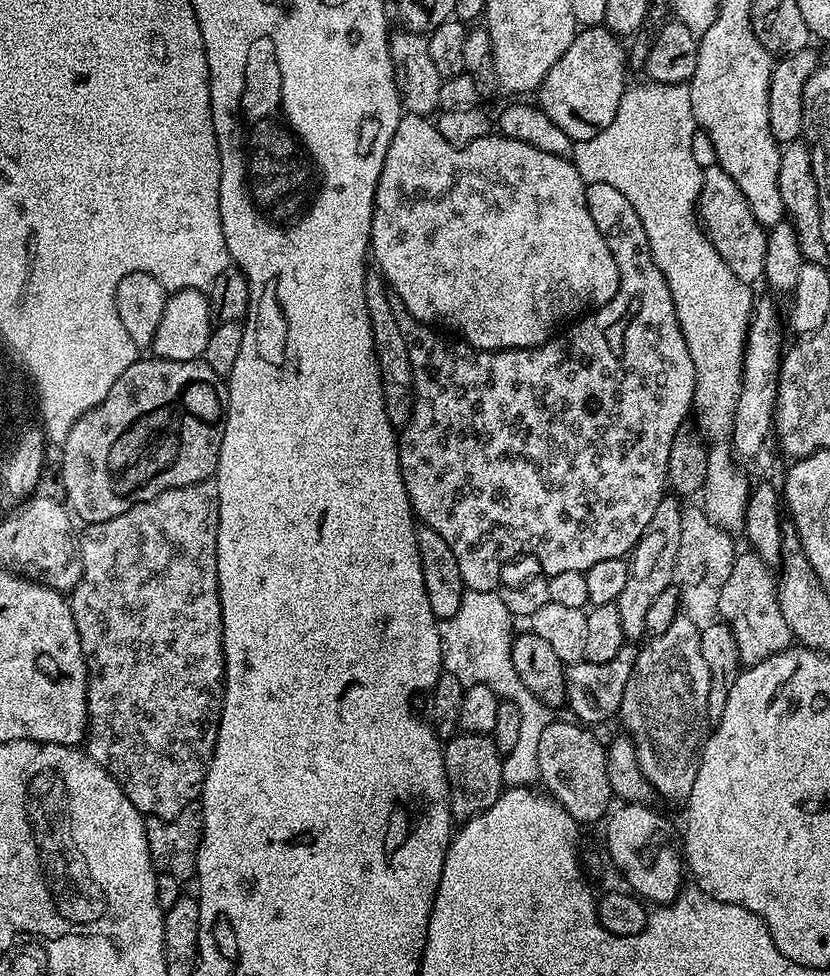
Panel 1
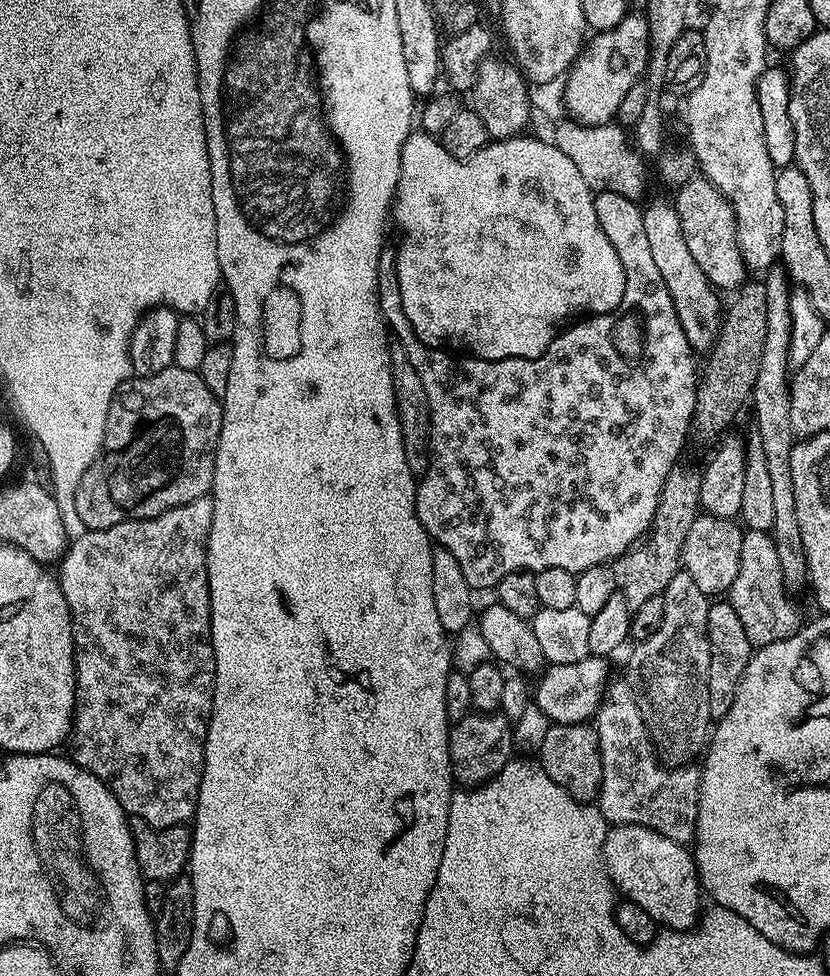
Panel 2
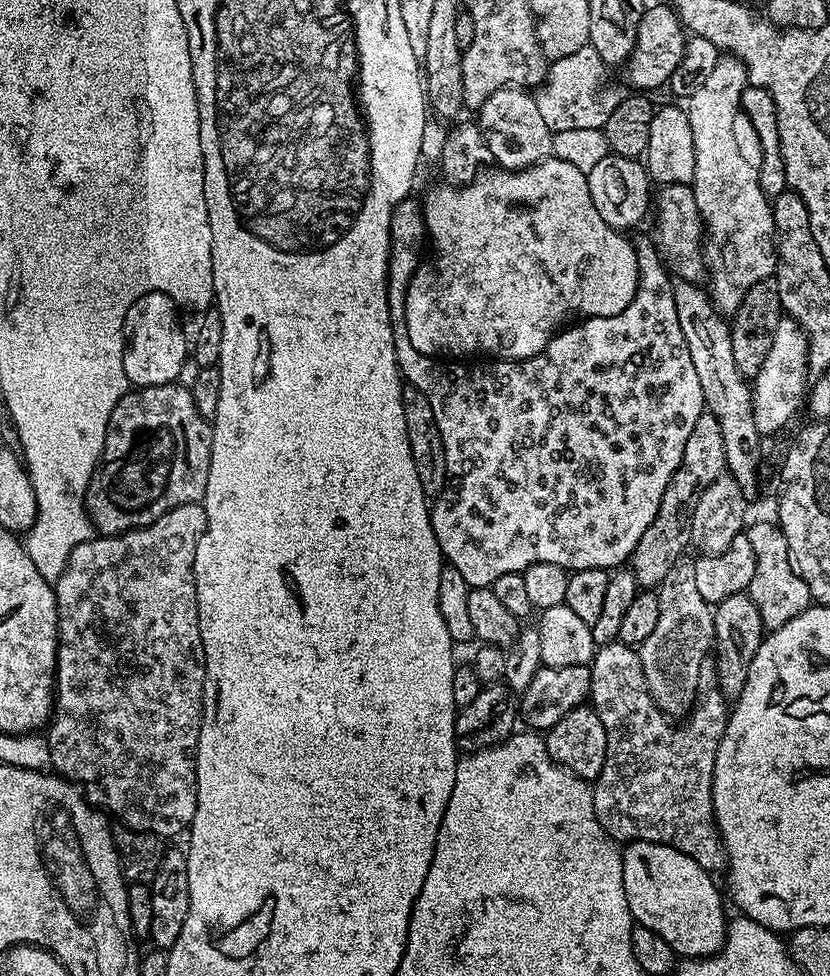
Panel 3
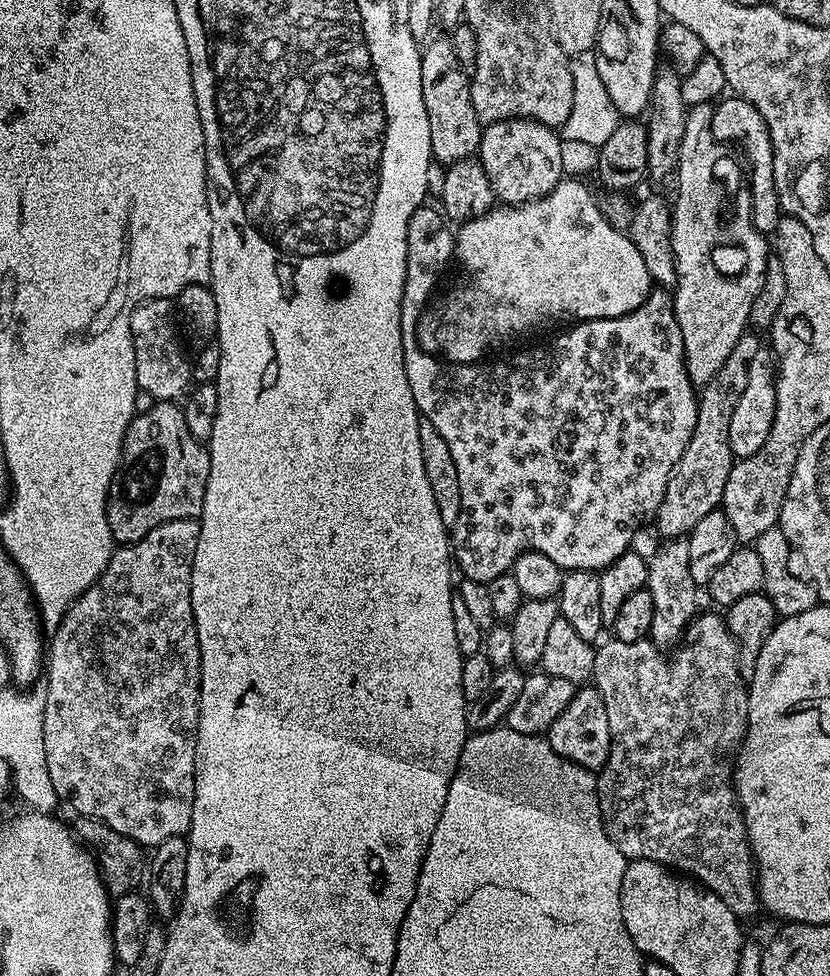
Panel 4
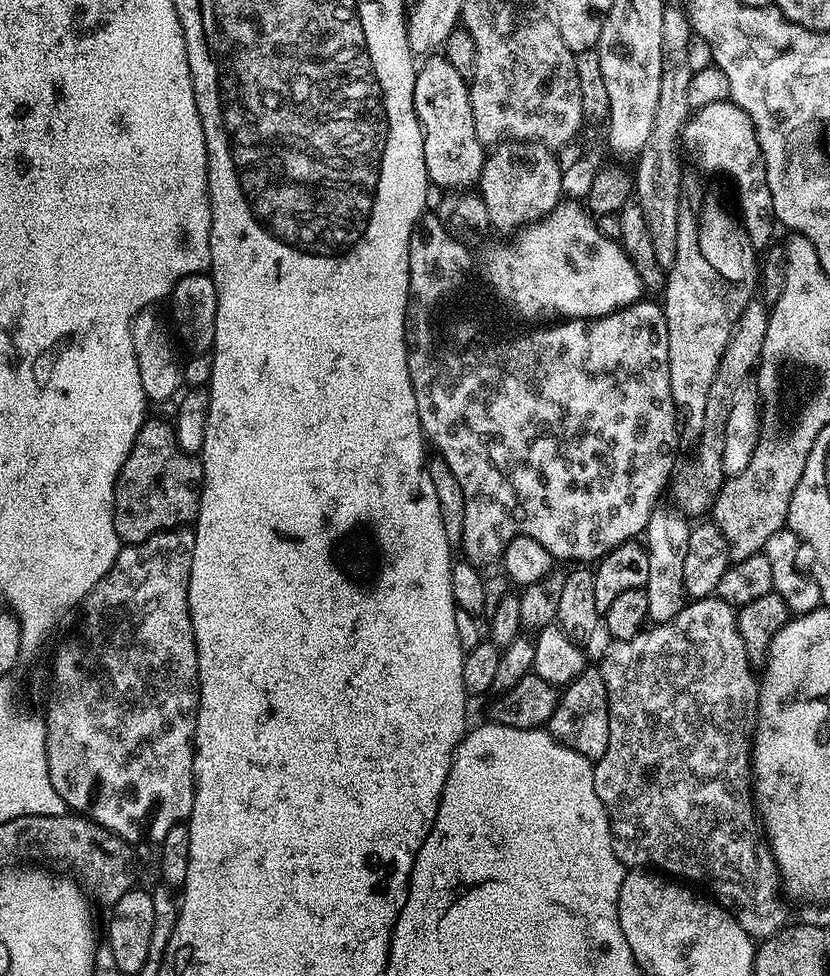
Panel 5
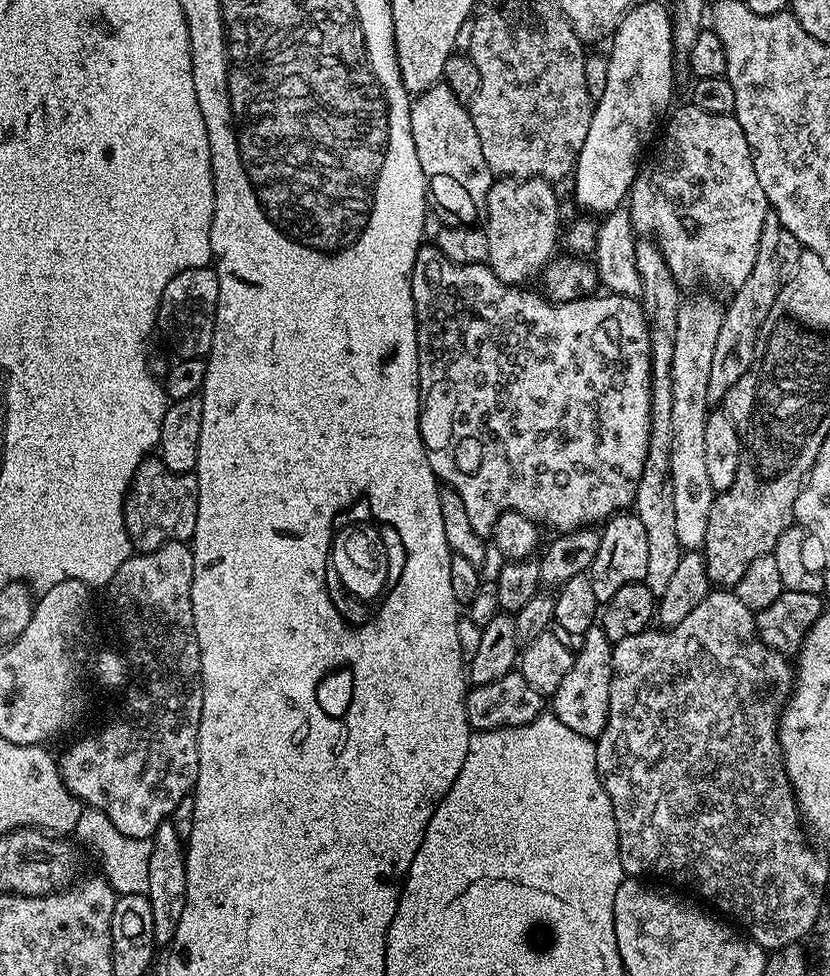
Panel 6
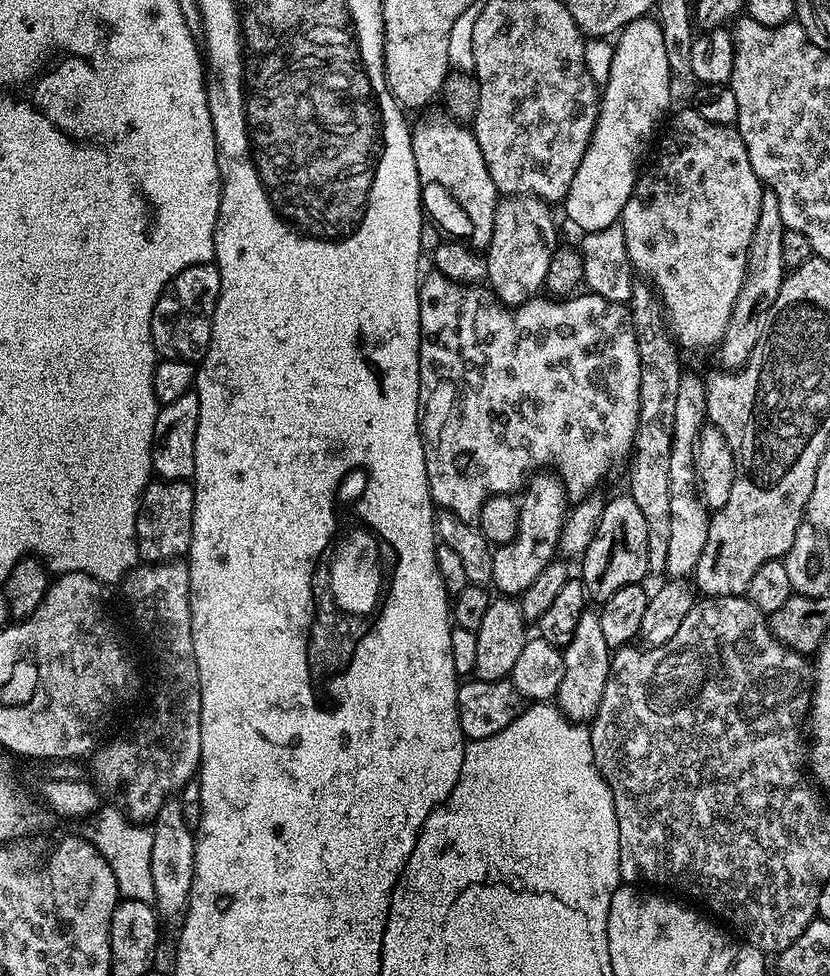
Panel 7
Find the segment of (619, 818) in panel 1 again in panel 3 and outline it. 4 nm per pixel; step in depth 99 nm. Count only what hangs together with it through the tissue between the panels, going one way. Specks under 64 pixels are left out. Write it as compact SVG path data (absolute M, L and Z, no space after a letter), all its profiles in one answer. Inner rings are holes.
M633 840L622 852L622 882L633 921L654 930L680 958L711 956L724 945L725 897L722 892L720 897L712 876L690 854L658 842Z

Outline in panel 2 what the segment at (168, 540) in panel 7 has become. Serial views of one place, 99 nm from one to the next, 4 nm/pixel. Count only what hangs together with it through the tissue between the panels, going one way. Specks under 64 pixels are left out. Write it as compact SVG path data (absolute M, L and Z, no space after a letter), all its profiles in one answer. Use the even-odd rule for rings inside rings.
M169 366L150 376L139 376L129 379L112 397L108 405L108 421L104 427L102 447L92 464L80 475L79 484L75 485L76 492L76 516L84 523L85 529L109 528L115 524L121 524L127 520L145 520L151 516L162 514L174 506L182 506L186 502L194 502L194 498L208 496L212 491L212 475L216 465L216 446L220 442L220 423L224 417L224 410L217 393L209 391L199 371L191 372L175 366Z

